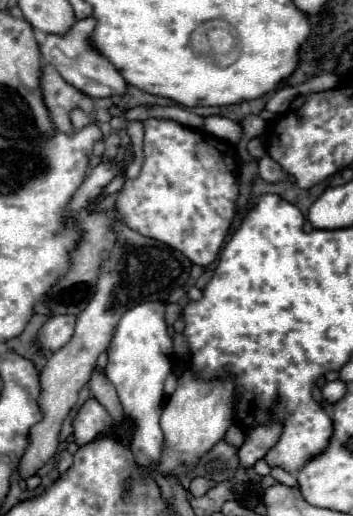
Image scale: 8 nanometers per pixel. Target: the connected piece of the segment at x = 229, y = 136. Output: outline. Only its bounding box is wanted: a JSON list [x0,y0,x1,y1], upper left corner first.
[205,115,243,145]

